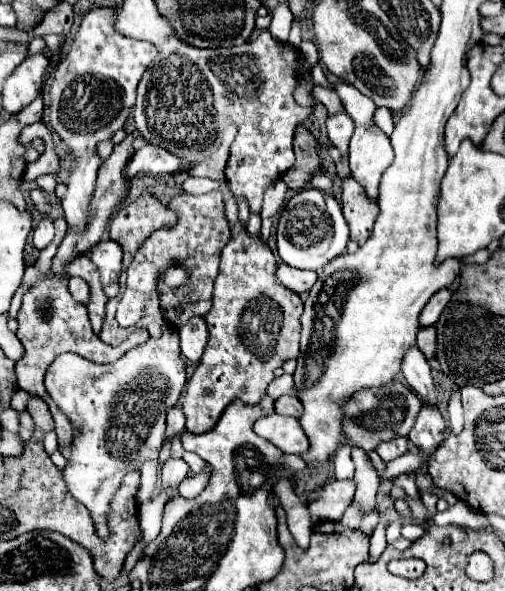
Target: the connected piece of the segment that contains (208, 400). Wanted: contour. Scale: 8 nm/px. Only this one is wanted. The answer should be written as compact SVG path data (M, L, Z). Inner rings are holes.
M247 232L237 234L223 248L221 266L215 278L215 288L213 288L213 298L211 298L213 308L205 316L205 322L209 328L209 342L205 346L199 366L195 368L193 376L187 382L187 390L181 400L183 412L187 416L189 432L201 434L201 432L211 430L215 422L219 420L221 412L235 398L247 404L257 404L265 396L267 384L275 378L273 376L275 368L283 366L285 358L299 356L299 334L301 334L299 316L303 312L303 302L295 292L279 284L275 270L277 270L277 264L275 264L275 256L269 250L269 246L265 246L259 238L251 238ZM243 320L247 320L247 344L243 342L243 334L241 334Z

